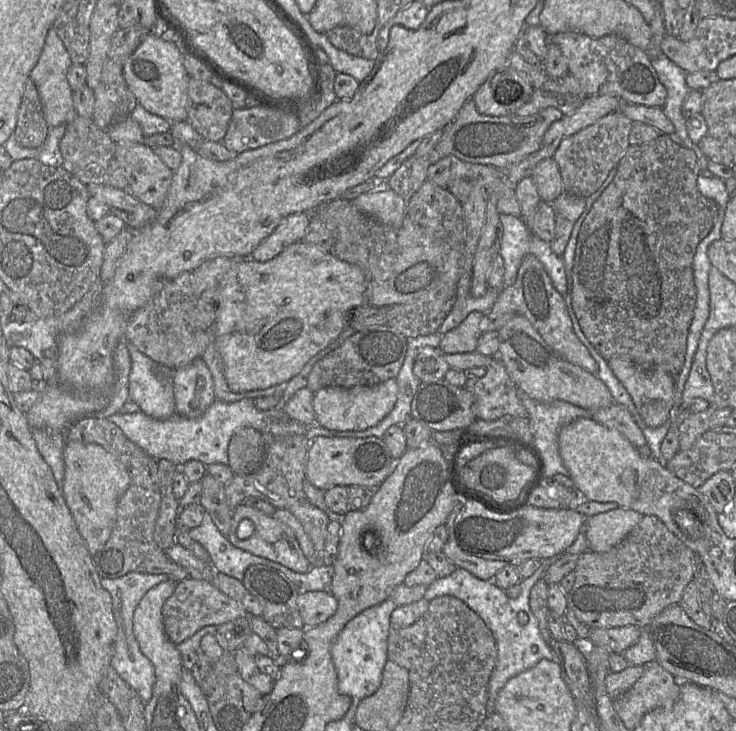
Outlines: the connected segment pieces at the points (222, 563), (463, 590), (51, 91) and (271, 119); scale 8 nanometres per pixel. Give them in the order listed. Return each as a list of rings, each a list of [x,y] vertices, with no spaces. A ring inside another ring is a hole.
[[[204,511],[199,526],[188,530],[188,535],[200,543],[208,552],[210,565],[214,571],[242,580],[246,569],[255,564],[263,564],[281,571],[283,574],[287,567],[271,560],[256,556],[250,552],[233,546],[223,536],[213,523],[210,515]]]
[[[583,527],[576,540],[565,552],[542,560],[534,574],[520,582],[521,592],[515,599],[509,598],[506,591],[498,587],[493,580],[481,580],[463,568],[456,568],[450,575],[437,578],[427,587],[424,595],[426,600],[432,601],[434,598],[443,595],[454,596],[477,613],[492,632],[497,647],[497,660],[488,684],[487,715],[495,712],[498,693],[510,678],[534,667],[542,659],[558,661],[555,652],[542,638],[538,621],[530,609],[531,589],[545,575],[548,567],[561,556],[564,554],[580,555],[586,550],[588,550],[588,544]],[[519,612],[525,612],[528,615],[527,624],[519,624]]]
[[[52,26],[47,33],[39,59],[29,74],[29,79],[31,79],[37,87],[42,112],[49,127],[66,125],[76,115],[74,102],[72,100],[73,91],[67,79],[67,71],[71,64],[71,57]]]
[[[330,63],[320,66],[321,76],[317,89],[309,101],[301,106],[292,108],[257,104],[257,106],[237,109],[232,117],[222,143],[231,151],[239,154],[246,150],[287,139],[297,133],[303,126],[317,118],[327,107],[332,105],[337,96],[334,91],[336,71]]]

